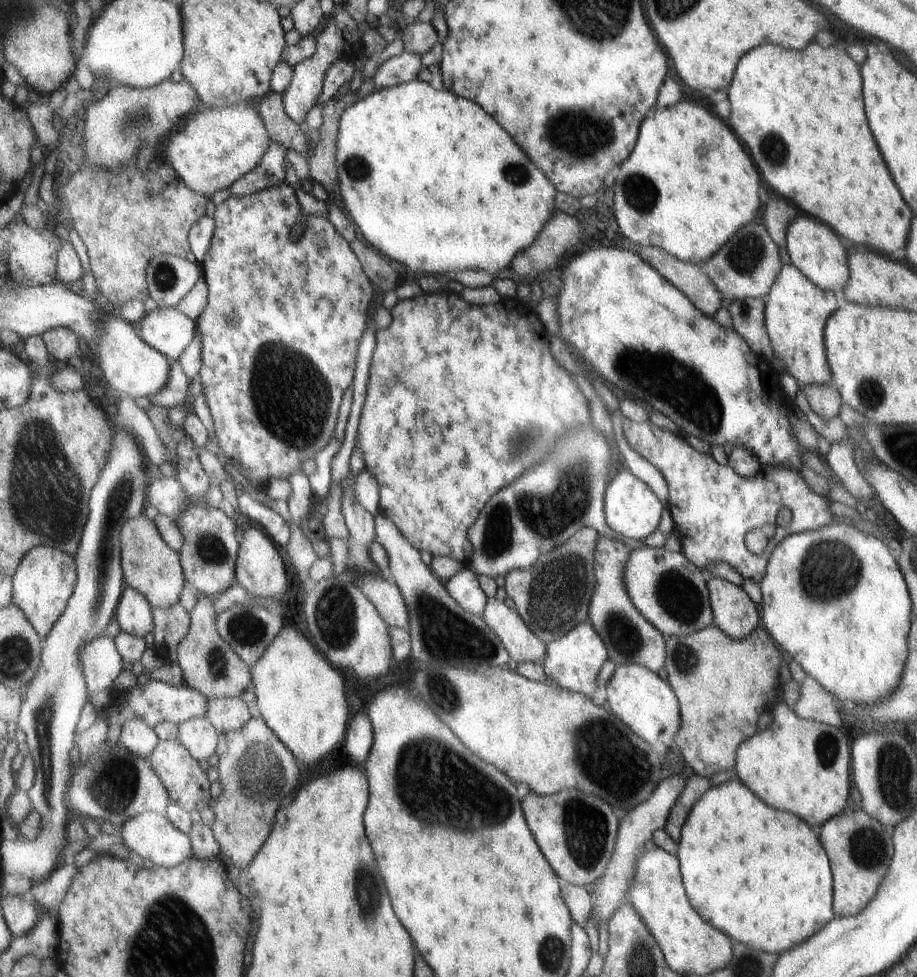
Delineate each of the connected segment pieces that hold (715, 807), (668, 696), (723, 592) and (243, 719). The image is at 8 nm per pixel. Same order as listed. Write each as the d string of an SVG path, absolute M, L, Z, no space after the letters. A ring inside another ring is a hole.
M732 778L718 787L711 787L696 802L696 807L692 810L690 819L684 826L680 847L678 856L683 865L686 889L691 897L692 905L696 908L696 913L716 929L720 929L724 933L728 932L727 936L732 936L733 942L742 942L758 951L766 950L766 952L782 954L782 952L796 948L796 944L802 944L804 940L808 940L810 936L820 932L820 928L824 928L828 922L837 918L833 910L833 875L831 874L827 853L824 851L819 838L816 838L811 827L798 816L768 806L737 778Z
M633 663L617 665L616 672L608 684L606 694L612 711L624 725L634 730L650 744L664 744L670 748L675 744L683 724L679 697L674 689L646 666Z
M713 575L706 582L714 625L732 640L743 640L756 632L761 616L743 589Z
M241 697L210 699L209 720L222 734L238 731L253 718L251 707Z

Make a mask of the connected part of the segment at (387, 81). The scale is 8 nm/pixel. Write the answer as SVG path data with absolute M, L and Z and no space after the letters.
M406 50L404 54L388 60L374 78L376 91L389 87L398 87L420 78L422 72L422 56Z

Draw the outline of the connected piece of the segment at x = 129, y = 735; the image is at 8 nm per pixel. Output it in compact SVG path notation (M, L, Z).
M139 717L128 719L122 727L121 742L151 762L152 754L161 742L155 728L147 724L145 719Z

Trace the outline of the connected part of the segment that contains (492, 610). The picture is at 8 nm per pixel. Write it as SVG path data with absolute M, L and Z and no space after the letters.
M489 598L483 618L504 642L505 648L518 666L525 663L545 666L549 645L532 633L516 609L510 608L498 598Z

